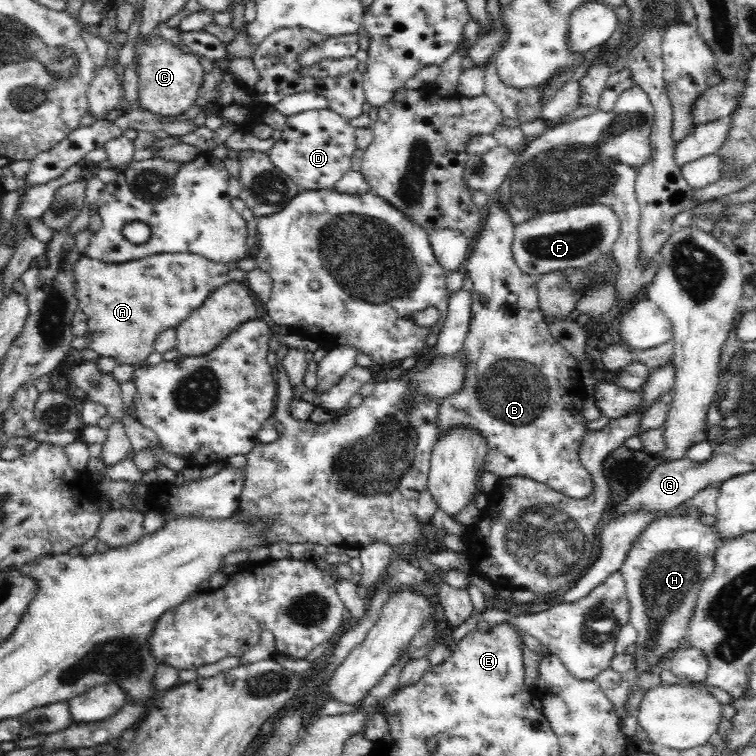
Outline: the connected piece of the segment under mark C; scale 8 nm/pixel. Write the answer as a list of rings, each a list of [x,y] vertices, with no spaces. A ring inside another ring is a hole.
[[[151,36],[149,40],[138,37],[136,52],[139,54],[137,71],[141,108],[161,116],[186,113],[188,108],[192,108],[204,74],[204,67],[200,65],[198,58],[192,54],[182,53],[173,42],[165,41],[160,36]]]

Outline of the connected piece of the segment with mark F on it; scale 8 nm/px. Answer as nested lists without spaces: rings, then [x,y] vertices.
[[[592,204],[568,208],[568,211],[550,212],[526,220],[514,228],[513,257],[520,270],[535,276],[551,271],[573,271],[594,264],[600,257],[610,255],[620,236],[620,219],[608,205]]]

